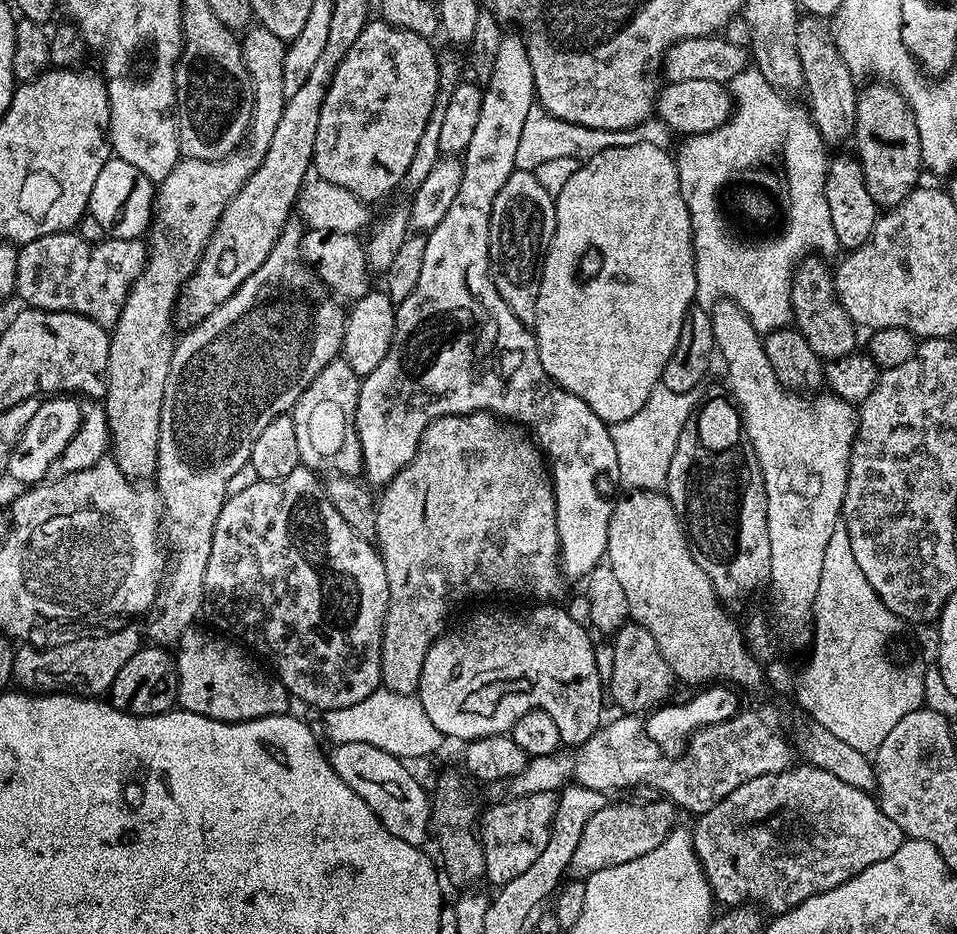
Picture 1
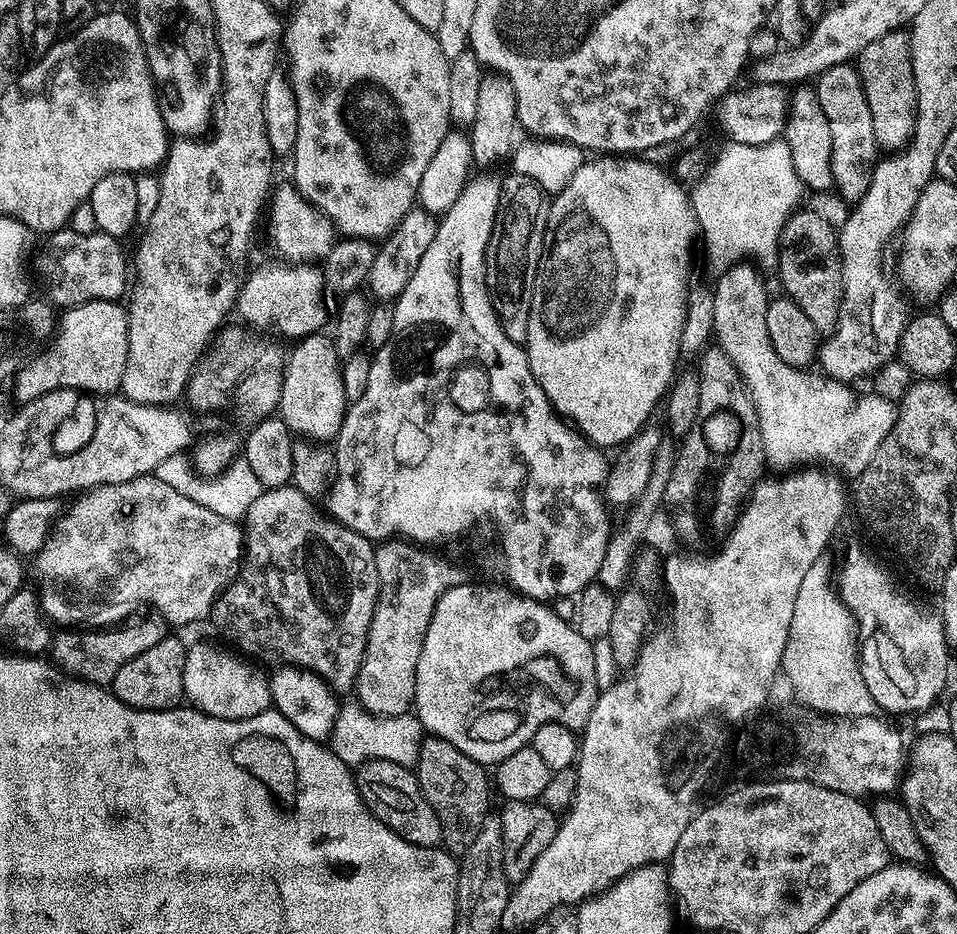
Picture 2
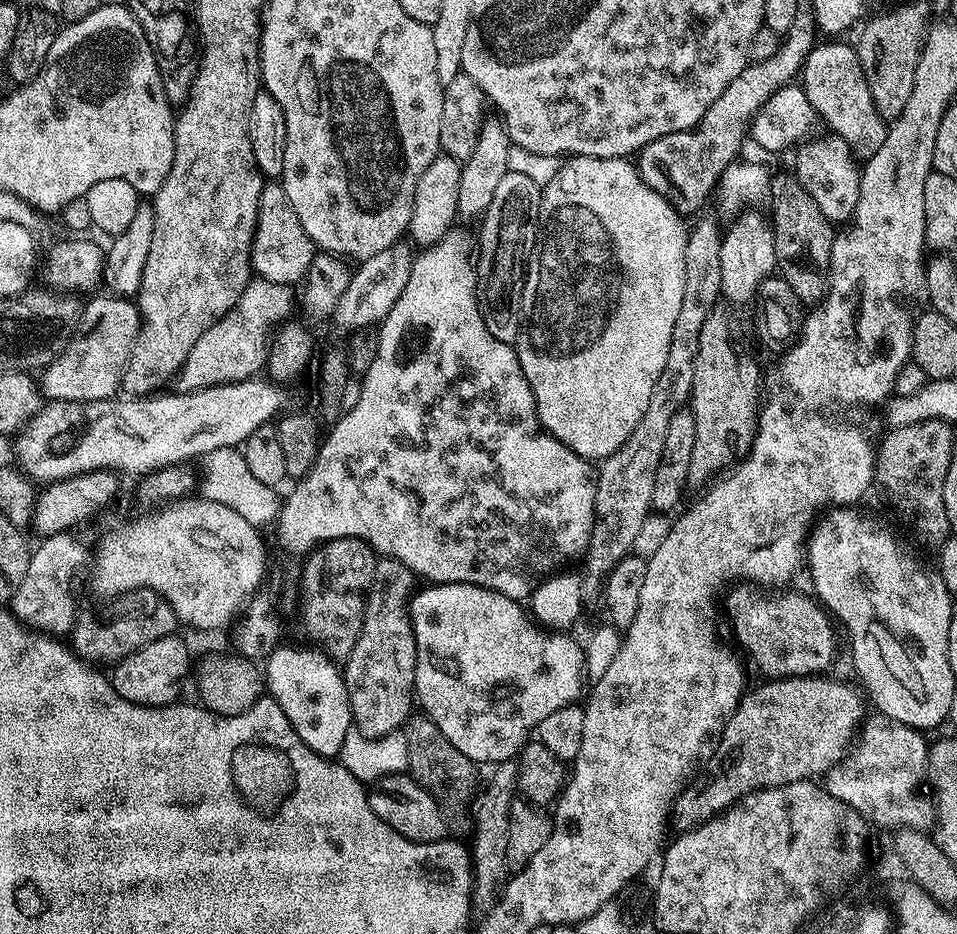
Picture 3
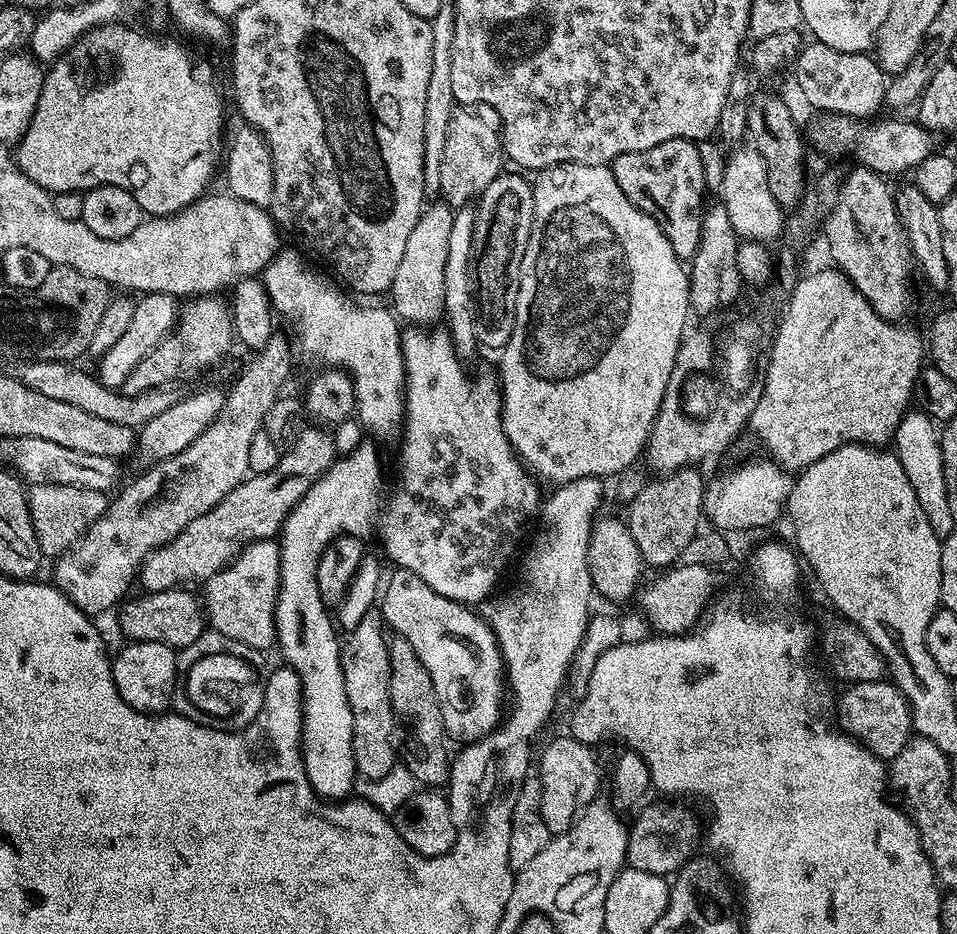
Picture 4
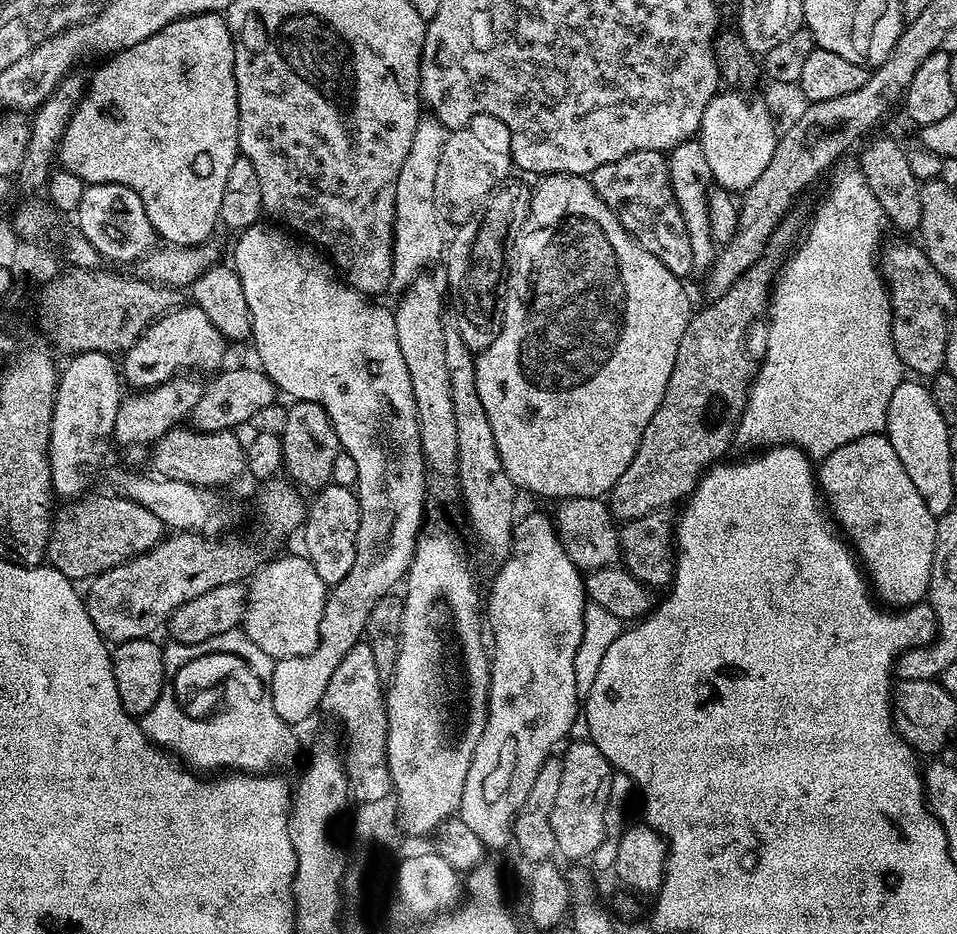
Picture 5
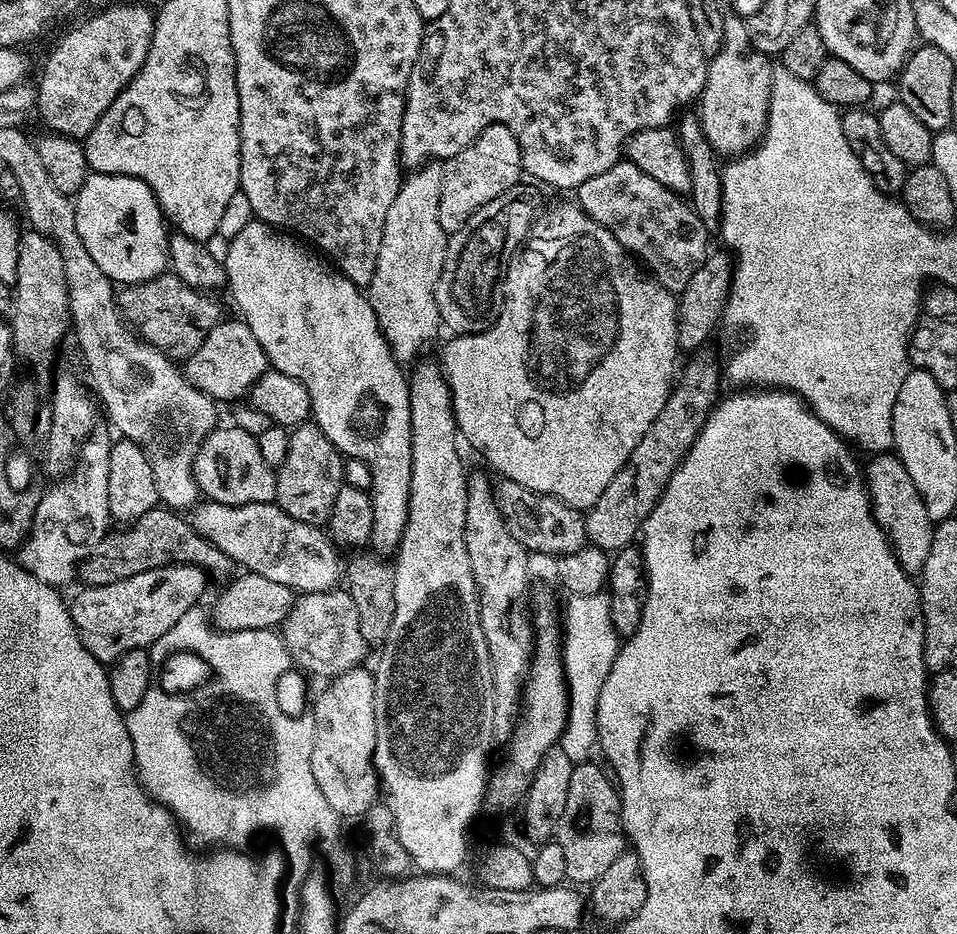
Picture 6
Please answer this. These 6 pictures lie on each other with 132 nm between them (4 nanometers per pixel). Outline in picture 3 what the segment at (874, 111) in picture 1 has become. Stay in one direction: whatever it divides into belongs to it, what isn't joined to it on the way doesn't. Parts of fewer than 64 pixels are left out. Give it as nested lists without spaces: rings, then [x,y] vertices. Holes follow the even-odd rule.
[[[900,4],[874,16],[863,21],[854,47],[876,108],[885,118],[895,118],[910,99],[910,90],[914,90],[914,73],[918,70],[918,58],[924,53],[924,37],[930,27],[928,8],[924,4]]]

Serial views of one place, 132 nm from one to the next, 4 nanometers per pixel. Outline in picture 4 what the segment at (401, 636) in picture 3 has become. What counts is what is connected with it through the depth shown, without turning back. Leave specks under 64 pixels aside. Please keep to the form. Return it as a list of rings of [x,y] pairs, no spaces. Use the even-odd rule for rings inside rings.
[[[373,610],[352,628],[342,644],[340,661],[342,678],[346,682],[346,698],[350,698],[350,714],[354,714],[354,762],[356,771],[365,780],[377,780],[398,763],[398,748],[392,741],[398,721],[390,706],[390,654],[386,625],[379,613]]]

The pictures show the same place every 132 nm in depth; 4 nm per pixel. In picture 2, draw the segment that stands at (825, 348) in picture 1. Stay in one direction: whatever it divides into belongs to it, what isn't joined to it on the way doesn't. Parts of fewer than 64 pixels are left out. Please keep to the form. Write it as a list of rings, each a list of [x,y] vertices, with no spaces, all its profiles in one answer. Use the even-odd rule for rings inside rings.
[[[797,210],[780,231],[778,265],[783,295],[797,304],[820,334],[836,331],[840,303],[844,297],[840,241],[837,229],[816,212]]]

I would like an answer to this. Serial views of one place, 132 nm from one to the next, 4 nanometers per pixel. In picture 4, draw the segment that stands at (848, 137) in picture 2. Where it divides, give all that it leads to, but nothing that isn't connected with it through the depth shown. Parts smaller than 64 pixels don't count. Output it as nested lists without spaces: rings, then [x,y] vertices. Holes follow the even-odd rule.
[[[819,42],[805,43],[794,61],[796,84],[804,100],[824,114],[872,118],[884,103],[886,73],[868,52],[843,52]]]

